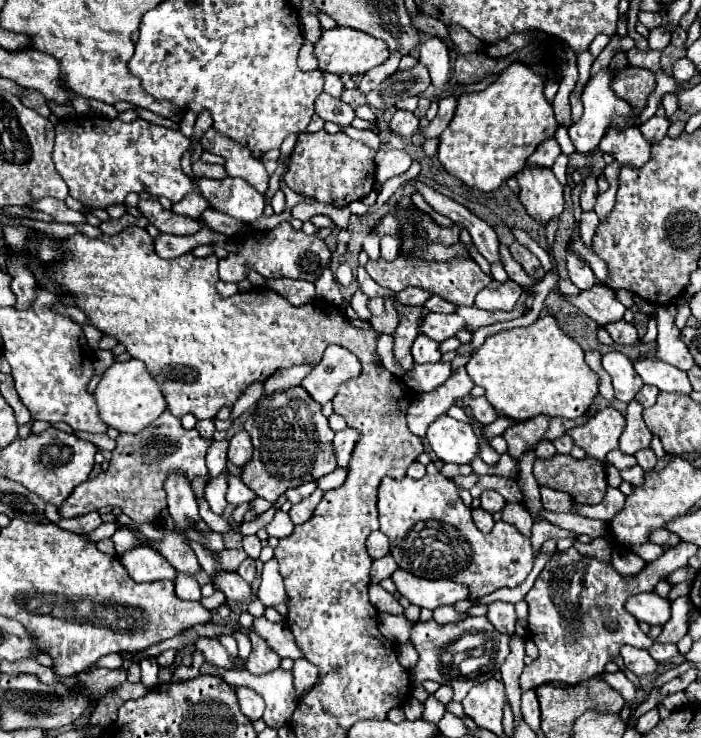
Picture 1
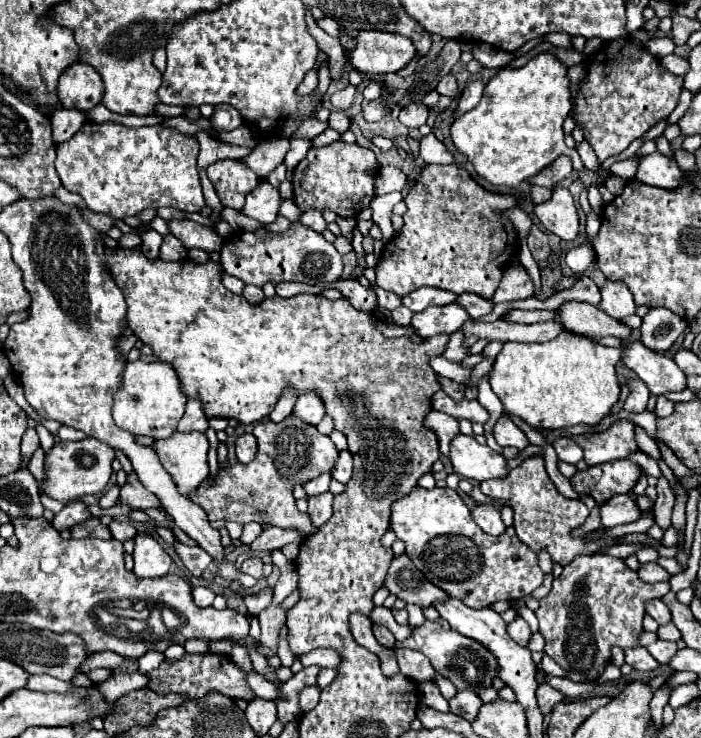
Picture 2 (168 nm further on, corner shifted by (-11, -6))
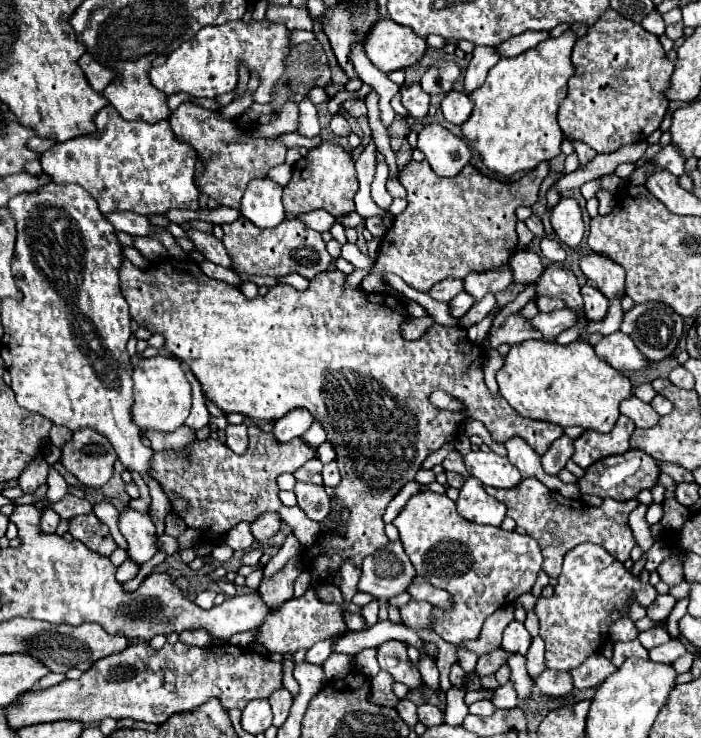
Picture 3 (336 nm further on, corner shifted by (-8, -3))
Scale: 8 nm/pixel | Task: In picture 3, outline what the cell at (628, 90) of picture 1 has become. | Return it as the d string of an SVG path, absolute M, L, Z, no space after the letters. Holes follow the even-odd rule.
M608 9L588 29L588 33L576 41L572 63L574 75L568 81L568 95L560 103L558 111L558 123L566 139L582 141L598 153L614 153L622 145L646 141L648 135L652 135L652 131L660 129L660 123L668 107L664 91L668 89L668 79L674 71L674 63L668 61L654 33L648 33L642 25L620 17L614 9Z

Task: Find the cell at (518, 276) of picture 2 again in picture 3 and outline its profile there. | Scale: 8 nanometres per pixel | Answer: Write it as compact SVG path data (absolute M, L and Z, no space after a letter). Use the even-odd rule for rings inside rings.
M522 251L516 253L510 259L510 267L514 271L514 283L534 283L542 273L544 273L544 265L540 255L532 253L532 251Z

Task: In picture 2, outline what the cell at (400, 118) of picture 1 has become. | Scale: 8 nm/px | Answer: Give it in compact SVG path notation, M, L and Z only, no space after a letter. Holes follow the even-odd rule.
M411 102L407 108L401 110L399 122L401 122L403 126L407 126L407 128L419 128L419 126L425 124L427 112L429 112L429 108L427 108L425 104L421 104L421 102Z

